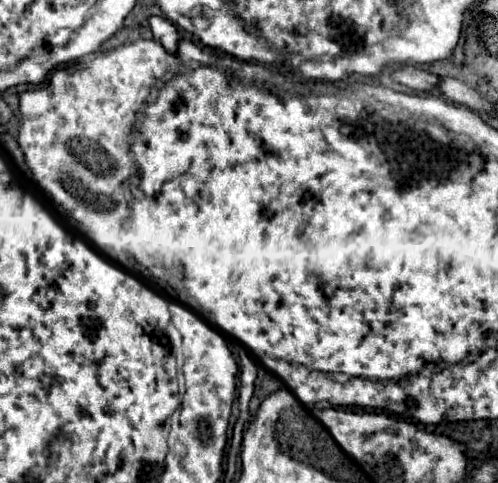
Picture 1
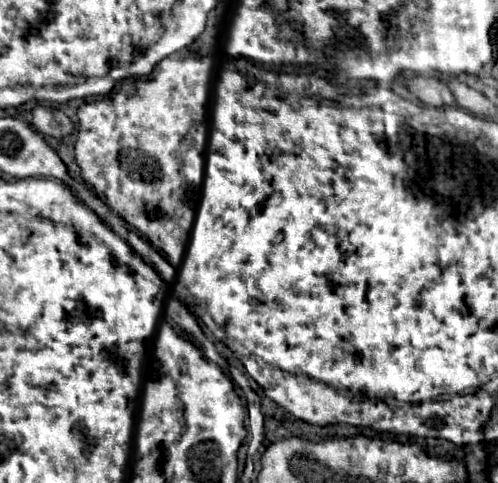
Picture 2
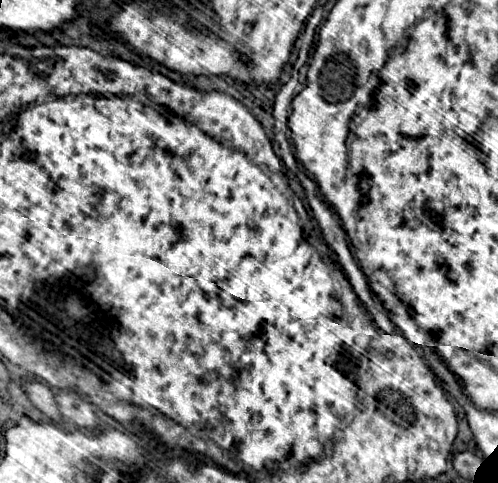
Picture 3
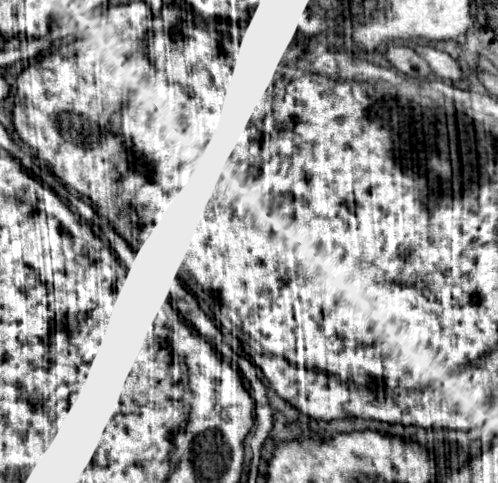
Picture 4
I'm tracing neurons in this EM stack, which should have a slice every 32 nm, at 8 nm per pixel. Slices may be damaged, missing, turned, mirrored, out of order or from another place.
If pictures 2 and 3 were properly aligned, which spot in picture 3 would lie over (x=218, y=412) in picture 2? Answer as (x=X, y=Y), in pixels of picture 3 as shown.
(x=315, y=128)

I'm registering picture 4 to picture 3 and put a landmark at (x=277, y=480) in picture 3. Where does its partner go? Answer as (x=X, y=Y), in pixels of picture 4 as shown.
(x=171, y=24)

